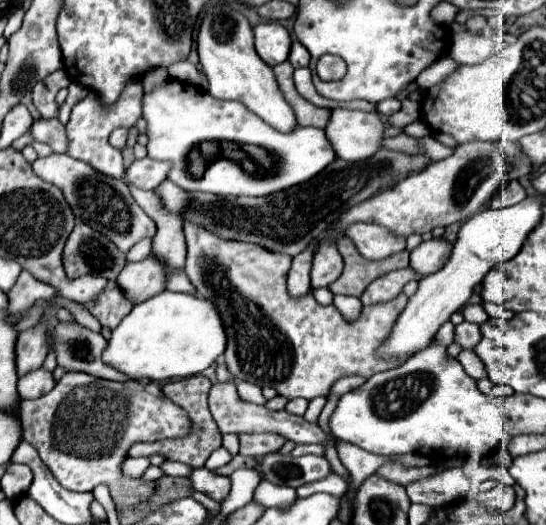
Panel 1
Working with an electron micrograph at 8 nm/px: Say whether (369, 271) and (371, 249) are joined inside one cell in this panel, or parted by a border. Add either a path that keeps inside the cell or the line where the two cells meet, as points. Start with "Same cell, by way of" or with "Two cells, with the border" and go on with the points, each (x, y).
Two cells, with the border (348, 237), (356, 244), (360, 255), (371, 262), (381, 261), (407, 250)

